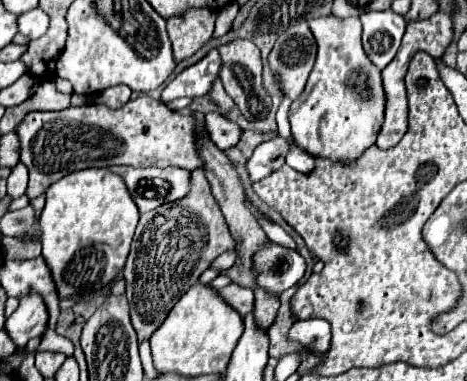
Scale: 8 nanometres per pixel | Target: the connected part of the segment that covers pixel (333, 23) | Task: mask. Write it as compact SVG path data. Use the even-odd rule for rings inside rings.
M357 16L351 18L311 18L309 28L317 40L317 62L307 80L303 94L293 100L289 110L291 140L297 148L305 150L313 158L327 158L333 162L351 164L377 140L377 134L385 118L385 90L381 84L381 70L367 58L361 46L361 22Z

